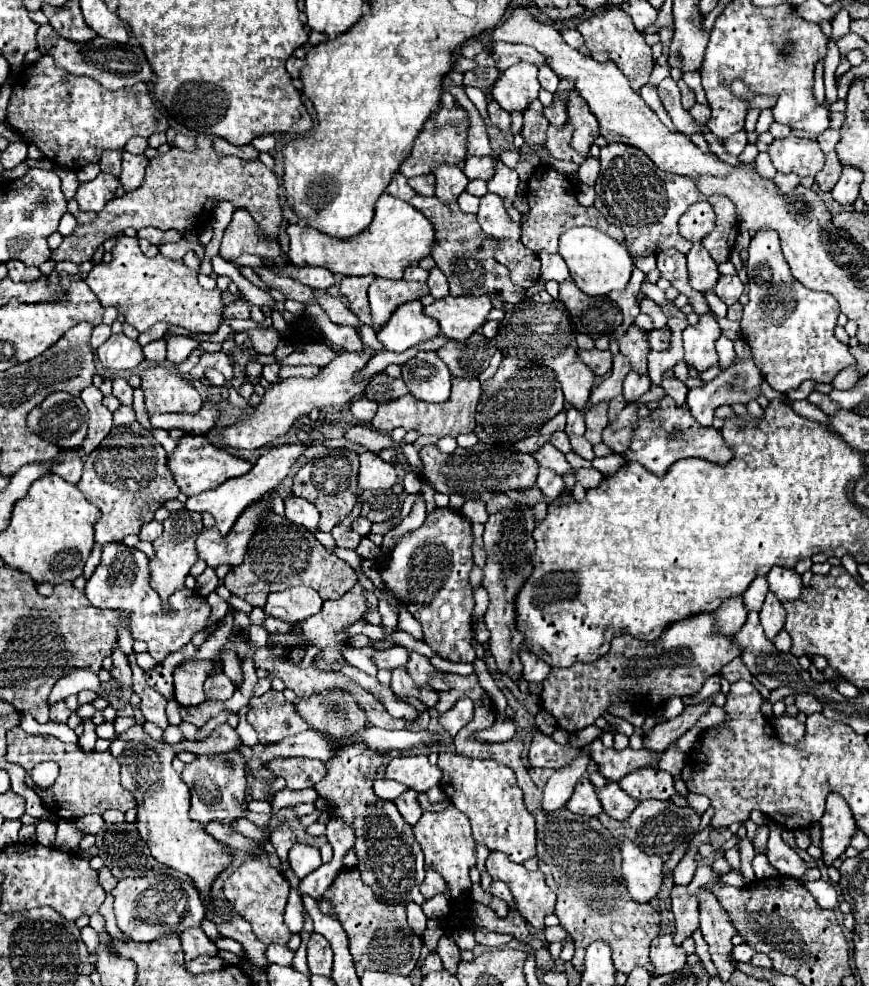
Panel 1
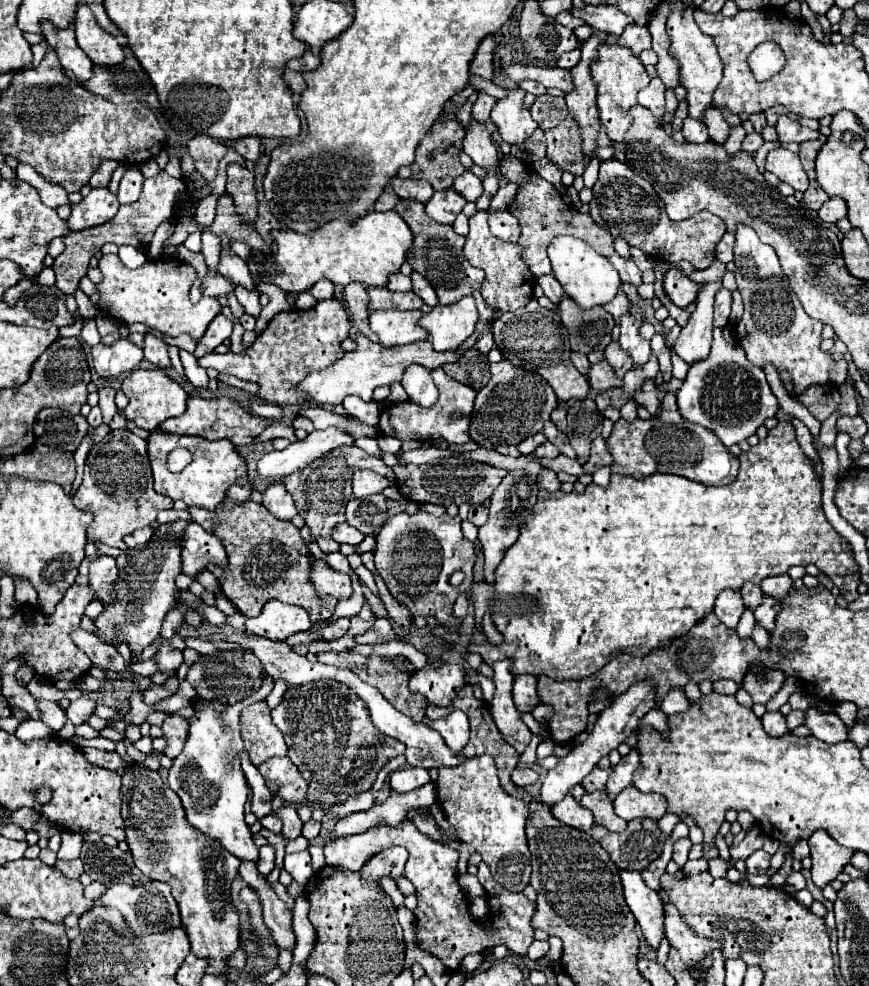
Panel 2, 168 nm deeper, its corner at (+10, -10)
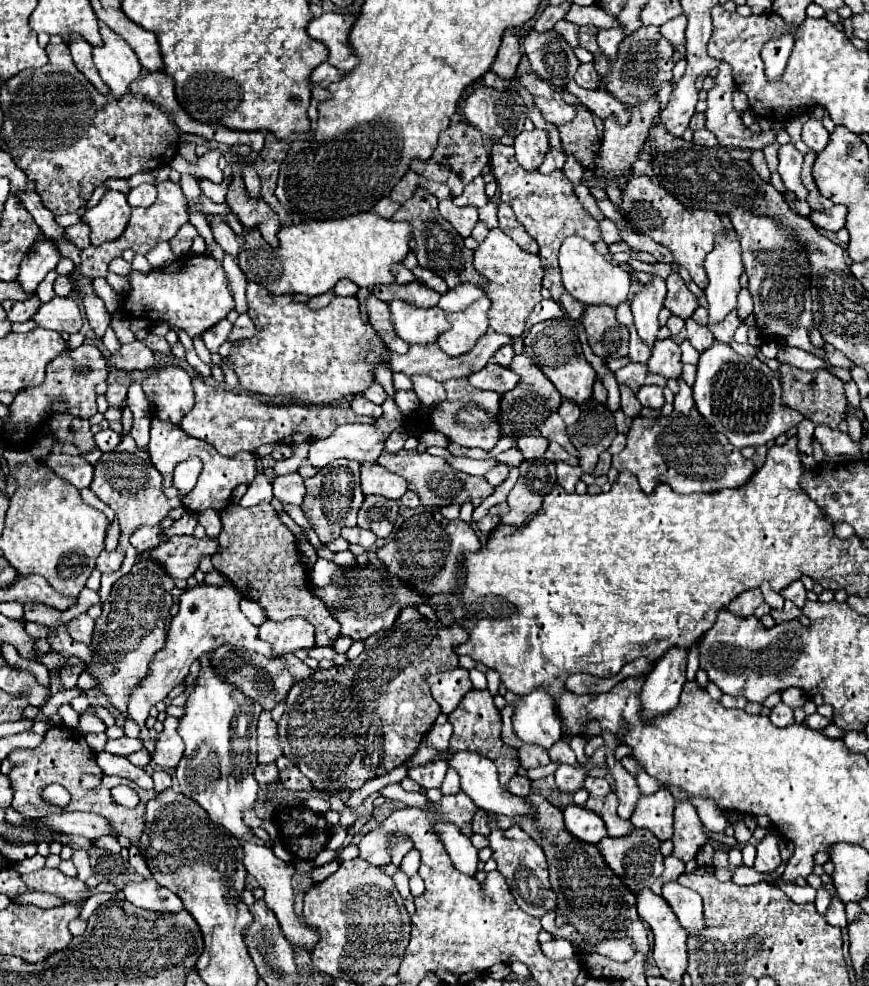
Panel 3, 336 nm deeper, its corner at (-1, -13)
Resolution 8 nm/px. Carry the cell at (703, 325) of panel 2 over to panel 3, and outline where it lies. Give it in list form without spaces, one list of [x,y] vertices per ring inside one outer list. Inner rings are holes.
[[[722,234],[714,250],[704,260],[708,286],[704,288],[708,300],[708,328],[720,324],[730,310],[736,308],[740,290],[738,278],[744,272],[740,258],[740,242],[736,234]]]

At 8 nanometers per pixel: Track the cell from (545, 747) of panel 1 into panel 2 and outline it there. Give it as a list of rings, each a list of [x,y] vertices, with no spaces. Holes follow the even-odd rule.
[[[515,769],[511,779],[513,779],[515,785],[525,787],[525,785],[531,785],[531,783],[537,781],[537,771],[533,771],[533,769]]]

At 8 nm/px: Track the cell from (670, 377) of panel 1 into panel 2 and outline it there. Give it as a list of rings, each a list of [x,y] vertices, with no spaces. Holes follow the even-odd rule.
[[[647,379],[647,383],[643,383],[643,387],[639,391],[635,391],[635,395],[631,395],[631,399],[645,407],[651,415],[657,415],[657,409],[659,409],[659,399],[657,399],[657,387],[655,387],[655,381],[653,379]]]

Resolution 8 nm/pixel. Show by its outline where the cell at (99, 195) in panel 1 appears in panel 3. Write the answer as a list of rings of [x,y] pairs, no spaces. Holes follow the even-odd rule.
[[[106,190],[98,206],[82,216],[82,220],[90,226],[90,242],[98,246],[106,240],[118,238],[126,228],[130,210],[132,208],[126,202],[126,194],[118,190]]]

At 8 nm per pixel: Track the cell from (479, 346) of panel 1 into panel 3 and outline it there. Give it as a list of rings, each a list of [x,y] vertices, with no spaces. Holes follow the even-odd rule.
[[[488,362],[482,370],[468,376],[468,382],[480,390],[494,390],[498,394],[506,394],[518,384],[518,376],[496,362]]]

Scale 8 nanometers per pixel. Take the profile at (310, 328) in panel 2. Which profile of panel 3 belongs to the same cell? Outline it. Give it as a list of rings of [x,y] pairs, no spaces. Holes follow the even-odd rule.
[[[248,282],[248,316],[256,324],[258,332],[254,338],[243,339],[229,354],[236,376],[244,390],[266,396],[266,398],[292,398],[302,404],[330,404],[348,394],[360,394],[374,380],[374,362],[386,362],[386,346],[360,316],[356,298],[334,296],[326,308],[310,310],[306,304],[292,302],[290,296],[270,298],[260,284]]]

